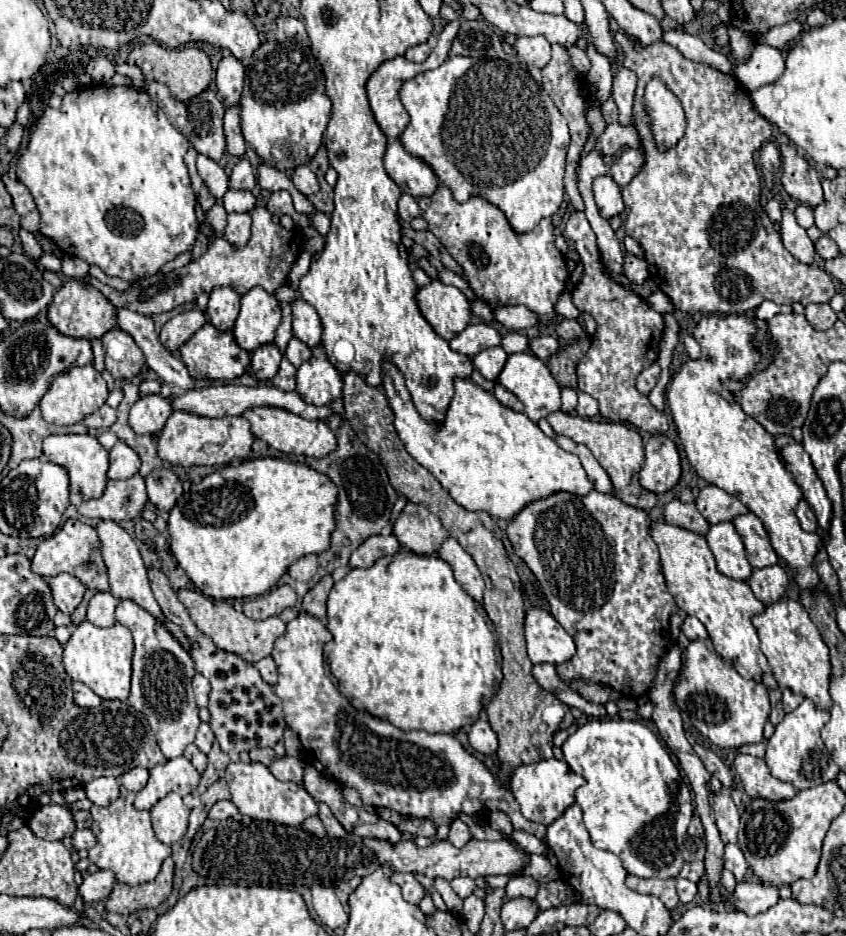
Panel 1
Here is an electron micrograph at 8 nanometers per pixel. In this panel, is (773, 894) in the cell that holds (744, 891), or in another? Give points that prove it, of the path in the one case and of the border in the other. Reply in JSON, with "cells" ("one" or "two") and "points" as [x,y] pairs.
{"cells":"one","points":[[759,892]]}

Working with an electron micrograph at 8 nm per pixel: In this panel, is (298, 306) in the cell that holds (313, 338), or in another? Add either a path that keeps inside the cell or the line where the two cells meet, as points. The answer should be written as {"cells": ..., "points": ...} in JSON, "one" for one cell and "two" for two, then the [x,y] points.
{"cells":"one","points":[[312,321]]}

